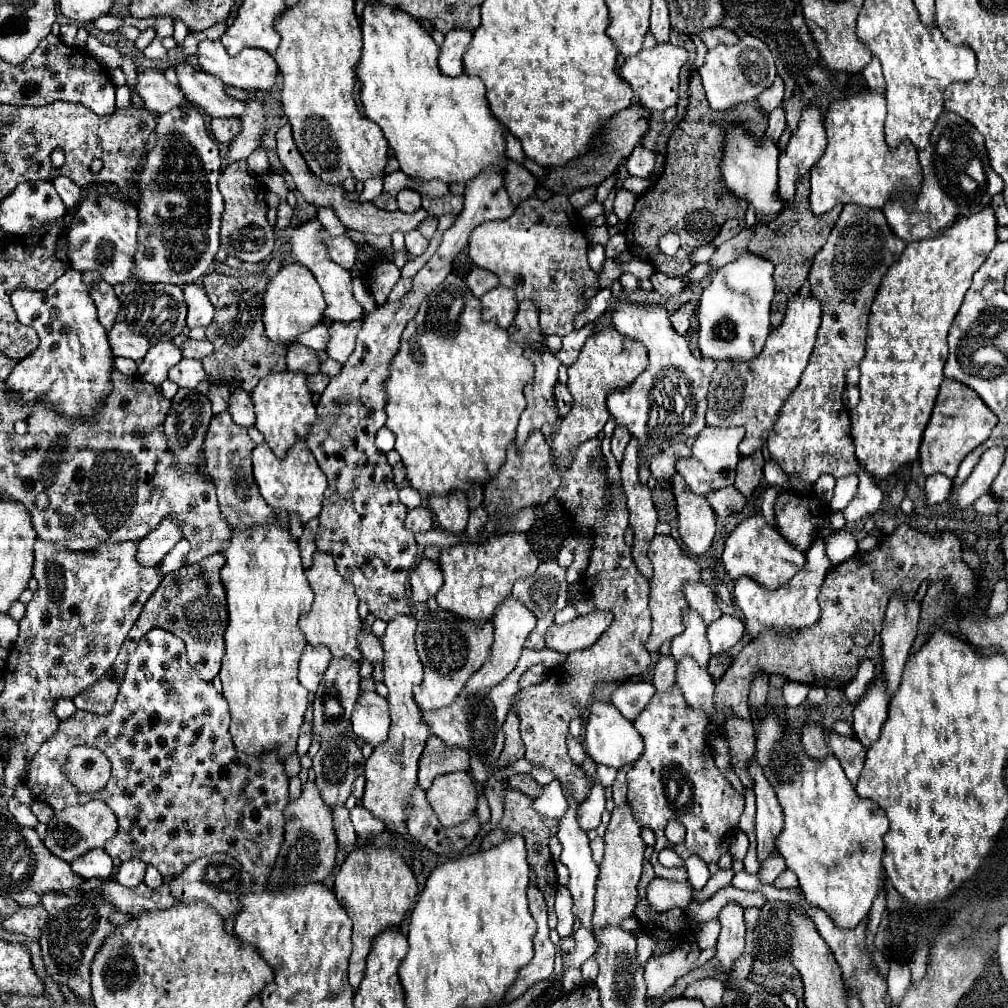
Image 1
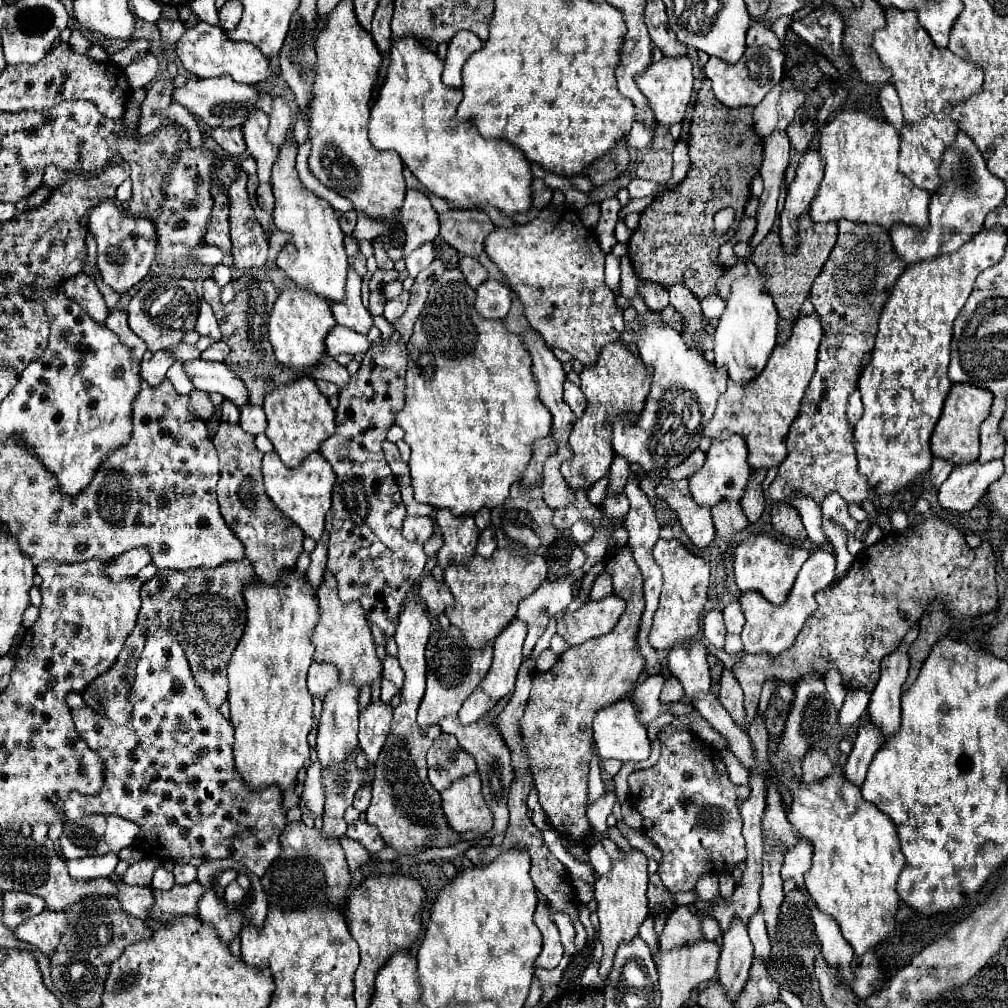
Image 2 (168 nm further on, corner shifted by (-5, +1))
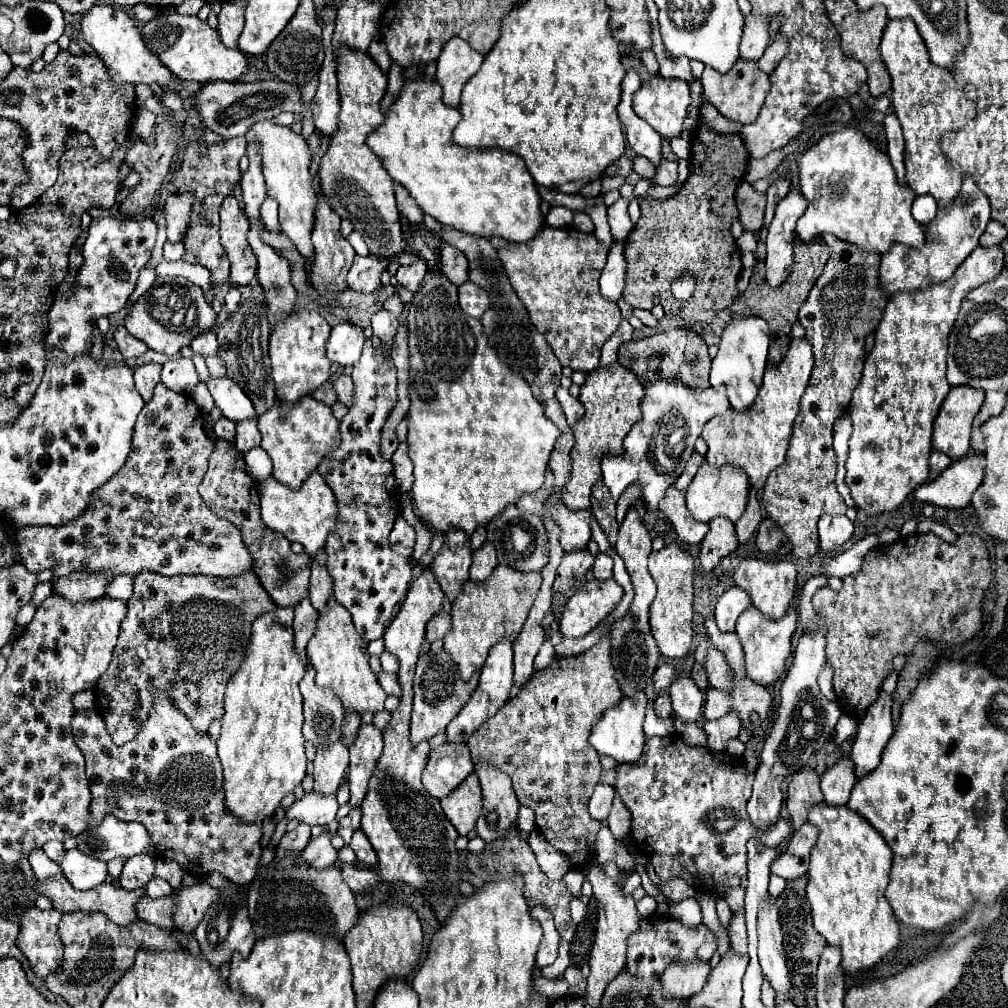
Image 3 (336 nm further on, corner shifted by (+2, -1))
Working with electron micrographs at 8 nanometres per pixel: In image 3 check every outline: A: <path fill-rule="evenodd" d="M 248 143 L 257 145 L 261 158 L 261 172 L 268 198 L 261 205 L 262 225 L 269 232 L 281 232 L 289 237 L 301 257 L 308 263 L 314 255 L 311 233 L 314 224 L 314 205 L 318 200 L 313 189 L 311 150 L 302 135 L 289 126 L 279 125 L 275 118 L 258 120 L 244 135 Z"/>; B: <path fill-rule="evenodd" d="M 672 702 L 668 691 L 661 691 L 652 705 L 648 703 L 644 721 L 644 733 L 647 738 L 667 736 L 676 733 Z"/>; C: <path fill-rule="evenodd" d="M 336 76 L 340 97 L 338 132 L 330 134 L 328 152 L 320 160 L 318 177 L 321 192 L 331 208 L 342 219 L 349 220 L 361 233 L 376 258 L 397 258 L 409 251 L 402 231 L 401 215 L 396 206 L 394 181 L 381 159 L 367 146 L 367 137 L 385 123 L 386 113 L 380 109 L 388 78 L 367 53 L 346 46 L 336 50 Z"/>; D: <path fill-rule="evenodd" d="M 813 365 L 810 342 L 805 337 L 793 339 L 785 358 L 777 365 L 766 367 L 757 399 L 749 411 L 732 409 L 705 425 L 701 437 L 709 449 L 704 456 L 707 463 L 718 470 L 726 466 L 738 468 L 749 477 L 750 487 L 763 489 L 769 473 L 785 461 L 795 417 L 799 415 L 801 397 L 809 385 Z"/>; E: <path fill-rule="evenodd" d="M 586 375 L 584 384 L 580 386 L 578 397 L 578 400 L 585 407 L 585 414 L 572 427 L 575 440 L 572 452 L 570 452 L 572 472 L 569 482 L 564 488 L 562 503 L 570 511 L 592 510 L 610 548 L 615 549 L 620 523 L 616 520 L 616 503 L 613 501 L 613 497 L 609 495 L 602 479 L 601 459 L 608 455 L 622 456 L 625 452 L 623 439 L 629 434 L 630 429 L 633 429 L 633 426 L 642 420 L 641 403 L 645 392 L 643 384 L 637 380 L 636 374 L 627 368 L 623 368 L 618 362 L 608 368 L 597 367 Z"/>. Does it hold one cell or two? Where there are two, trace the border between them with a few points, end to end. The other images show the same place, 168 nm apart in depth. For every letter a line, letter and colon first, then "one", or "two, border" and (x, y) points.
A: two, border (268, 197), (271, 197), (277, 203), (277, 221), (281, 230)
B: two, border (652, 705), (652, 709), (660, 718), (672, 717)
C: one
D: one
E: two, border (601, 479), (592, 486), (589, 496), (590, 508)

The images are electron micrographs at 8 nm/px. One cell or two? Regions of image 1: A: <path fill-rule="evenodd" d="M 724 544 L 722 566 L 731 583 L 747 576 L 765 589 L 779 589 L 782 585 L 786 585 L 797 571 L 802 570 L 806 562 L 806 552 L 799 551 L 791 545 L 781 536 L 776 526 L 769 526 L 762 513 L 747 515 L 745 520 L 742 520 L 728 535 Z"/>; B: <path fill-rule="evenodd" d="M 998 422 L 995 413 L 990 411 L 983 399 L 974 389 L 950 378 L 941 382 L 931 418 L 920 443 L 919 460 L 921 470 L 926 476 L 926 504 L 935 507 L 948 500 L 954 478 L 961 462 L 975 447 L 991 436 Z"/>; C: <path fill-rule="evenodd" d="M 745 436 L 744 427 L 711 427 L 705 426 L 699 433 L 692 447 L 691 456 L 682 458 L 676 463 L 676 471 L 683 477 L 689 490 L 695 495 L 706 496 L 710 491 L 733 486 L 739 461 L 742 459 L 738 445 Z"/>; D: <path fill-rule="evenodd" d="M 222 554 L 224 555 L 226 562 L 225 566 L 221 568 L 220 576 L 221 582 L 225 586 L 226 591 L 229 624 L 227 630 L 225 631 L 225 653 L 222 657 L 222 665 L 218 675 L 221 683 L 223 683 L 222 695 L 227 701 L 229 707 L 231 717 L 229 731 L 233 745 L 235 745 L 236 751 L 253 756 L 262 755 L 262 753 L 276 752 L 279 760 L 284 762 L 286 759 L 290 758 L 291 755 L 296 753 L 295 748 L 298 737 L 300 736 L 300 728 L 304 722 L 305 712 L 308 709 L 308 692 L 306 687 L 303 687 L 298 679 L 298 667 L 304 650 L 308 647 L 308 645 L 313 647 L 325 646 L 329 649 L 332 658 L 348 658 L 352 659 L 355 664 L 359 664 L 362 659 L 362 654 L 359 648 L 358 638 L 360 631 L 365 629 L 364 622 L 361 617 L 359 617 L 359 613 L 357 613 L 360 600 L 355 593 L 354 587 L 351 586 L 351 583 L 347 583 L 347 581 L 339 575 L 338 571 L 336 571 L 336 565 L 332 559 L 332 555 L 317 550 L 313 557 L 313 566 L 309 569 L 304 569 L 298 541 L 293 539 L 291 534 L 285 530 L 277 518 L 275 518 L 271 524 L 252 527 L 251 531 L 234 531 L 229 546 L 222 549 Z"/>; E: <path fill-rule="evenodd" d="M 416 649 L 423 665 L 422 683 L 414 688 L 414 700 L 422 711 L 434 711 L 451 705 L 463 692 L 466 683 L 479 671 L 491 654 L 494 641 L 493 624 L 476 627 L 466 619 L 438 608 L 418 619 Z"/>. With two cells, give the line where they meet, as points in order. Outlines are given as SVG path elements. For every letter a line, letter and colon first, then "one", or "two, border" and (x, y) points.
A: one
B: two, border (926, 476), (935, 472), (941, 472), (953, 480)
C: one
D: two, border (306, 569), (306, 581), (312, 591), (313, 599), (310, 608), (297, 624), (308, 644)
E: one

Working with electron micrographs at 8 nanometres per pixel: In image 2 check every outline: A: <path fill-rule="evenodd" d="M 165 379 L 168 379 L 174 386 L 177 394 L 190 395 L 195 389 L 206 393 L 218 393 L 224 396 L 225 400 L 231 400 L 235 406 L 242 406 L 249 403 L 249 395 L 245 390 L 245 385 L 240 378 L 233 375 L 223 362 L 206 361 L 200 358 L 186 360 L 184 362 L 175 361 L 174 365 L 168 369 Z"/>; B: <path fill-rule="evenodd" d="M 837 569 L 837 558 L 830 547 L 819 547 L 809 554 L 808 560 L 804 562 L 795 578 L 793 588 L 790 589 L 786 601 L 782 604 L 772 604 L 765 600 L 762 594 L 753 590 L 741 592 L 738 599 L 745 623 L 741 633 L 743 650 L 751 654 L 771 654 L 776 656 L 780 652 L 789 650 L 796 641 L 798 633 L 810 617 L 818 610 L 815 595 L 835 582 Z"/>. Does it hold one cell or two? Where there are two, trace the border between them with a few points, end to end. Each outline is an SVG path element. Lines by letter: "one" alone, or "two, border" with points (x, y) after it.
A: two, border (182, 362), (183, 372), (195, 388)
B: one

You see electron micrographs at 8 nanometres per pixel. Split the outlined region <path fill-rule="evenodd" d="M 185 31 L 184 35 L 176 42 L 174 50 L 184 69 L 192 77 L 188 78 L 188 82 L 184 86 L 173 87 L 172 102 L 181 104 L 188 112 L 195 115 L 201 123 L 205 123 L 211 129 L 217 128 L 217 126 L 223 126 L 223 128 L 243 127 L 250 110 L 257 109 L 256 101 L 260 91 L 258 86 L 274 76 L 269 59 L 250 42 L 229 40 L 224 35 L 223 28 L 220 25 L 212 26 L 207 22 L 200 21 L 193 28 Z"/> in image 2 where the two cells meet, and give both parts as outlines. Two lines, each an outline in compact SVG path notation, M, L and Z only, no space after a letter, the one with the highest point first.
M200 21L193 28L185 30L176 42L174 50L184 69L192 77L211 79L230 77L240 85L260 86L274 76L269 59L250 42L233 42L224 35L223 28Z
M189 77L188 82L179 88L173 87L172 102L181 104L183 108L195 115L201 123L211 129L217 126L223 128L243 127L245 119L251 109L257 109L257 97L260 88L250 85L240 85L230 77L200 79Z

